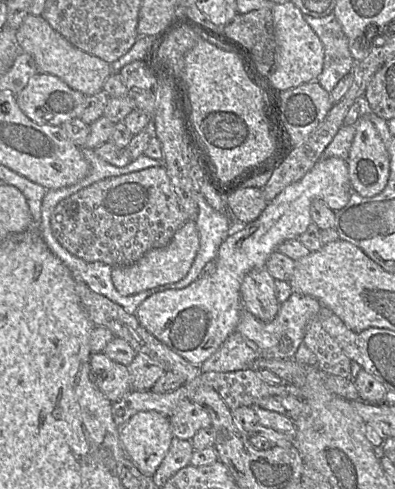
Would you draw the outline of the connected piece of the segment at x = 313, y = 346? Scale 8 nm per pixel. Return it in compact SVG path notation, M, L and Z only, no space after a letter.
M319 316L307 324L303 344L316 356L317 368L324 374L352 379L362 370L343 353L339 344L323 329Z

